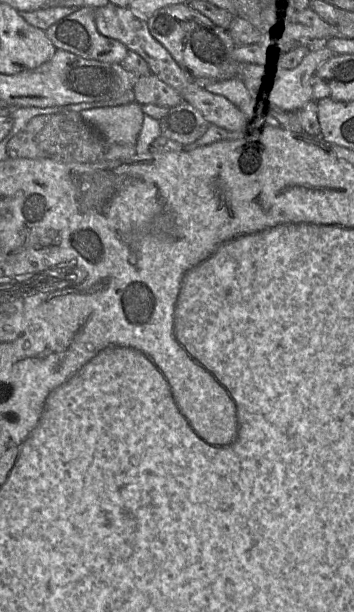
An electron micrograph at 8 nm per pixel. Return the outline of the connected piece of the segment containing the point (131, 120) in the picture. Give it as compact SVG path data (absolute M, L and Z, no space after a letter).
M132 102L114 107L87 109L81 111L80 115L108 141L136 145L145 114L140 104Z

